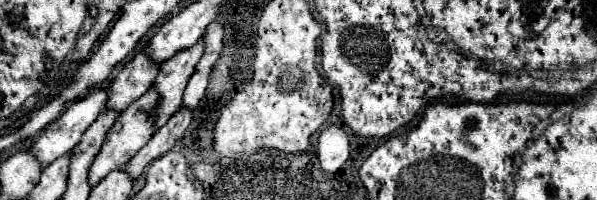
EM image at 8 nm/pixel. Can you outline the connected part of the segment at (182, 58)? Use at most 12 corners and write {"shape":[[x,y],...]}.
{"shape":[[205,42],[163,62],[153,82],[161,94],[155,128],[181,108],[183,90]]}

